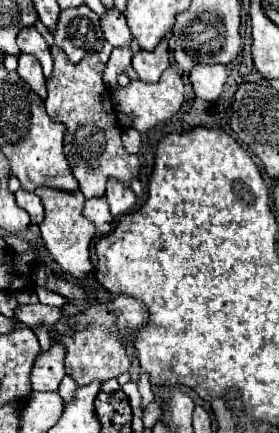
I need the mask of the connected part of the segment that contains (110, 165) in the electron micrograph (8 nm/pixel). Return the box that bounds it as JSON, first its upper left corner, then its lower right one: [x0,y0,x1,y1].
[46,43,140,199]

